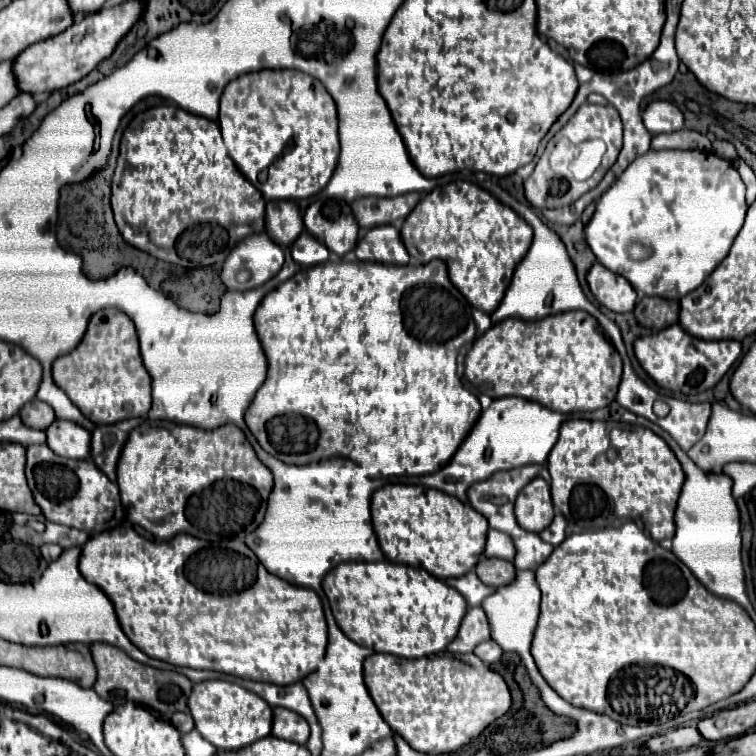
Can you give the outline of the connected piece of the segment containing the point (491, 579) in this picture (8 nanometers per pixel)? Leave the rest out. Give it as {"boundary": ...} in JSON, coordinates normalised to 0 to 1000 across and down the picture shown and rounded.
{"boundary":[[[638,738],[630,749],[630,759],[643,775],[661,778],[680,767],[683,754],[680,754],[677,743],[659,741],[659,738]]]}

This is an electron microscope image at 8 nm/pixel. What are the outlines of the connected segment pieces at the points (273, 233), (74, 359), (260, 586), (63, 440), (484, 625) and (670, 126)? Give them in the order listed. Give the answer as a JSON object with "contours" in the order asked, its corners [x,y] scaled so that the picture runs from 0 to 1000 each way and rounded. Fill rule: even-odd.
{"contours":[[[[386,265],[352,267],[352,307],[365,323],[384,325],[397,312],[399,304],[402,304],[399,280],[392,267]]],[[[156,407],[132,410],[119,421],[108,452],[93,468],[74,474],[69,497],[74,511],[127,561],[193,550],[198,542],[201,500],[188,481],[177,426]]],[[[165,689],[151,701],[140,701],[132,704],[127,709],[122,709],[106,733],[106,759],[119,770],[127,772],[151,799],[153,815],[159,820],[159,828],[164,833],[164,839],[175,847],[177,854],[183,854],[190,865],[206,870],[206,873],[217,873],[233,881],[249,881],[249,884],[259,884],[259,886],[286,886],[286,889],[299,889],[299,892],[312,892],[320,897],[331,897],[331,899],[341,899],[341,902],[360,902],[368,907],[381,907],[386,902],[399,899],[402,894],[407,894],[413,886],[418,886],[418,881],[426,876],[429,862],[431,862],[431,849],[434,849],[434,833],[431,833],[431,817],[429,817],[429,807],[426,807],[426,796],[421,791],[421,786],[410,778],[399,778],[399,775],[389,775],[381,772],[378,767],[360,762],[336,735],[336,730],[315,712],[304,712],[304,722],[286,722],[280,717],[272,714],[262,714],[251,706],[233,706],[225,714],[217,717],[198,717],[188,709],[183,709],[177,704],[175,694]]],[[[74,553],[69,563],[61,566],[61,577],[71,601],[87,606],[119,606],[119,571],[106,561]]],[[[635,802],[619,804],[606,841],[593,852],[593,862],[624,862],[635,849],[648,847],[648,828]]],[[[860,135],[857,143],[849,151],[852,156],[852,167],[857,169],[860,177],[878,177],[878,175],[894,175],[902,172],[905,167],[905,153],[897,146],[897,140],[892,140],[889,135]]]]}

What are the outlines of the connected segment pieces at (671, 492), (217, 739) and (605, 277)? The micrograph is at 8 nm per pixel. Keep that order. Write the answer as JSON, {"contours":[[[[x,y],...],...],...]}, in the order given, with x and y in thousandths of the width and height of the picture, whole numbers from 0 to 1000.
{"contours":[[[[755,554],[741,563],[741,579],[725,603],[728,651],[737,679],[770,701],[794,701],[810,696],[812,685],[849,690],[865,717],[892,709],[892,675],[905,624],[884,587],[862,569],[849,563],[817,561],[813,557]]],[[[296,899],[262,902],[249,923],[249,937],[257,950],[259,966],[270,979],[283,984],[288,992],[315,992],[336,984],[360,966],[360,937],[336,915]]],[[[786,347],[778,357],[778,378],[786,394],[810,413],[836,413],[841,402],[841,386],[833,373],[817,362],[810,362],[794,347]]]]}

